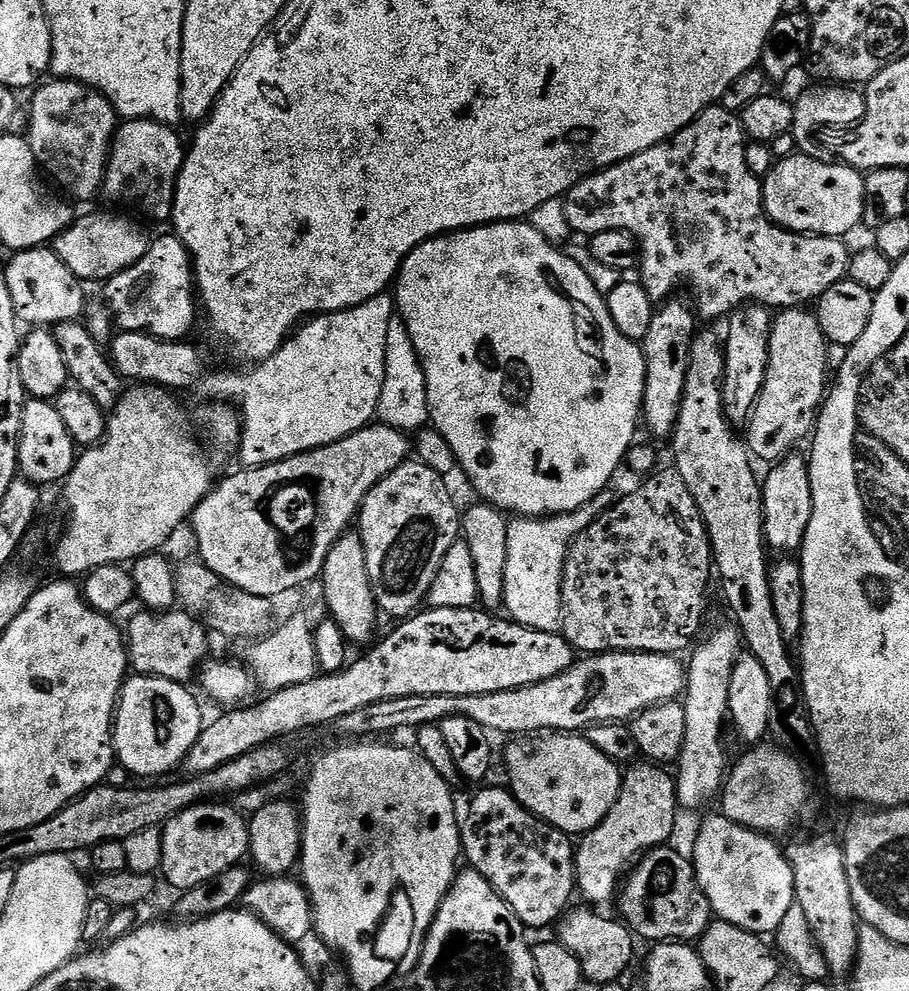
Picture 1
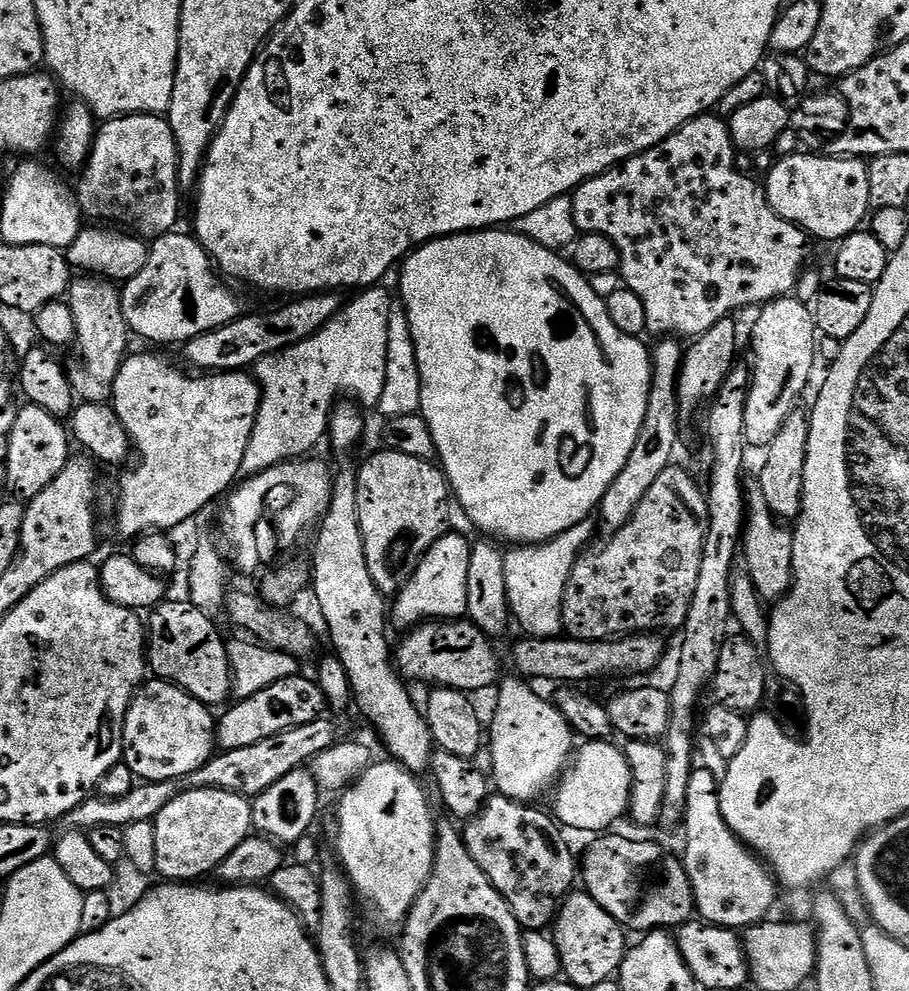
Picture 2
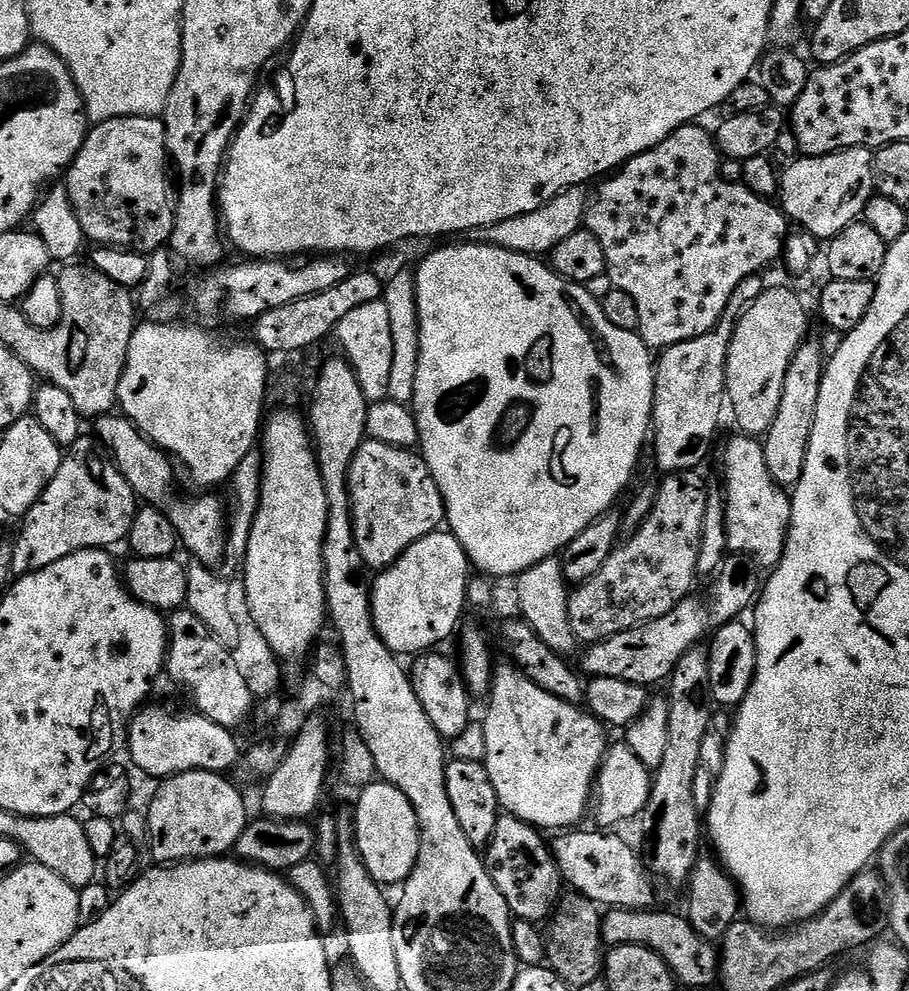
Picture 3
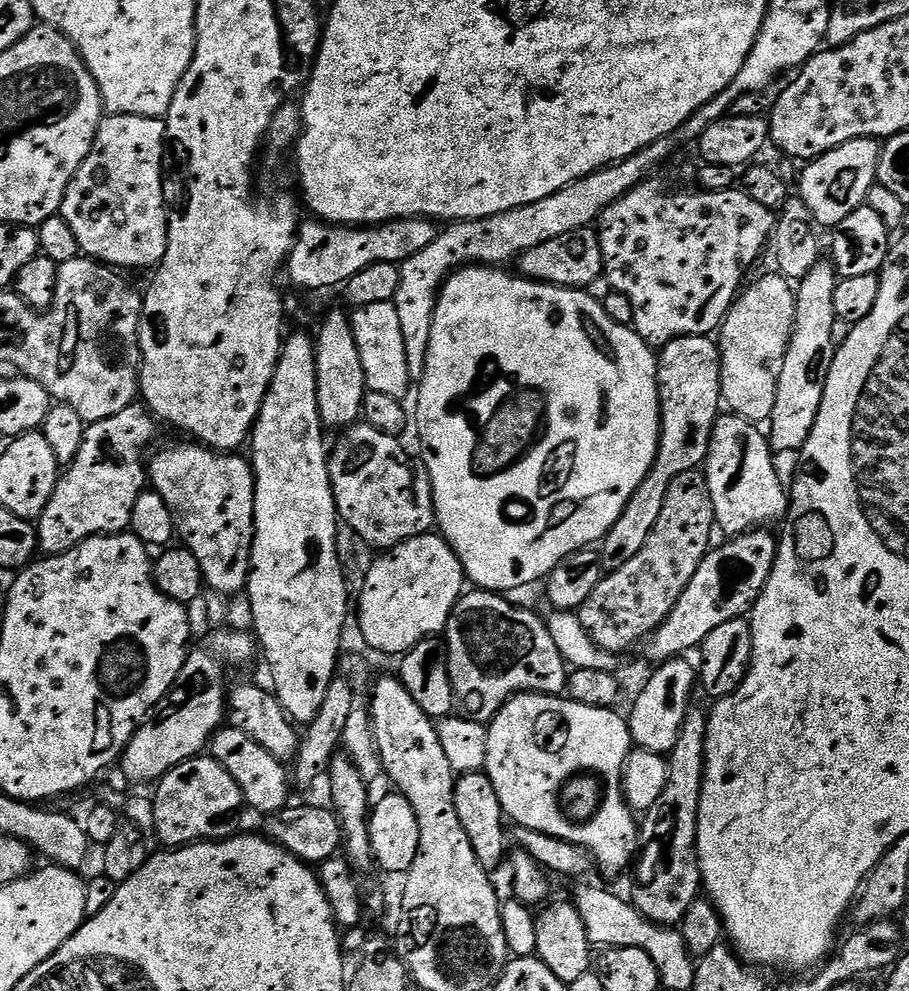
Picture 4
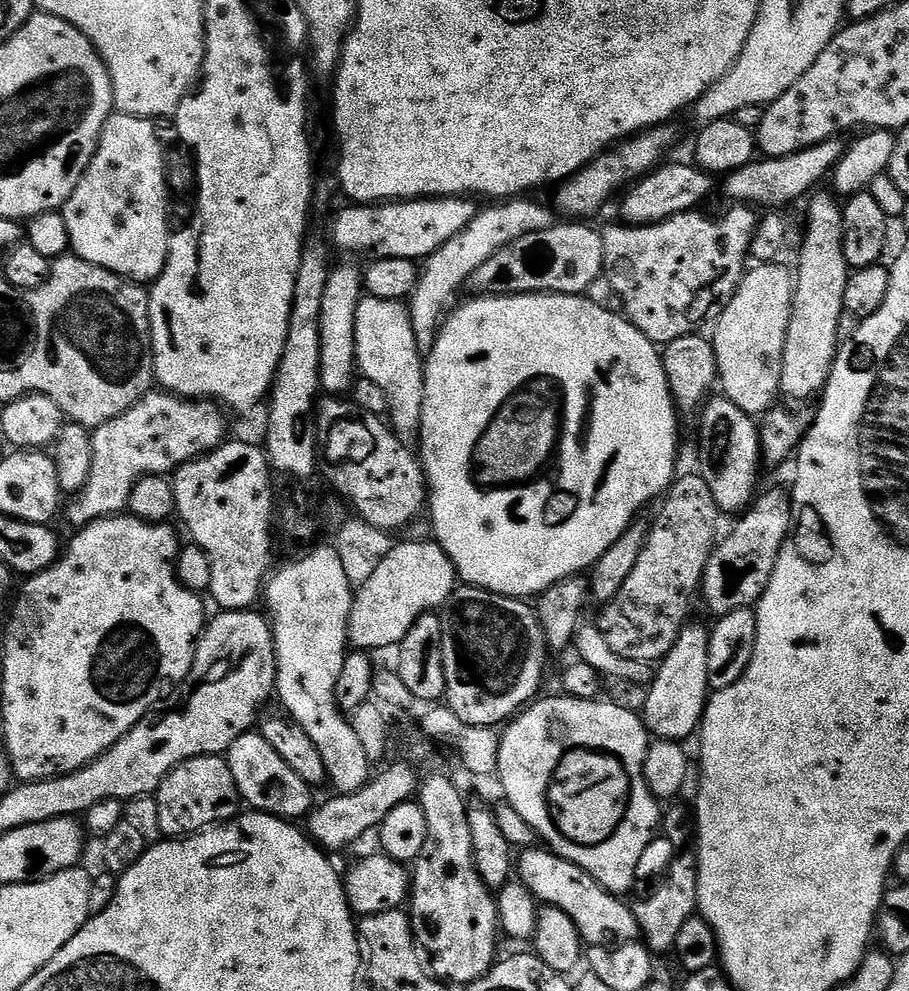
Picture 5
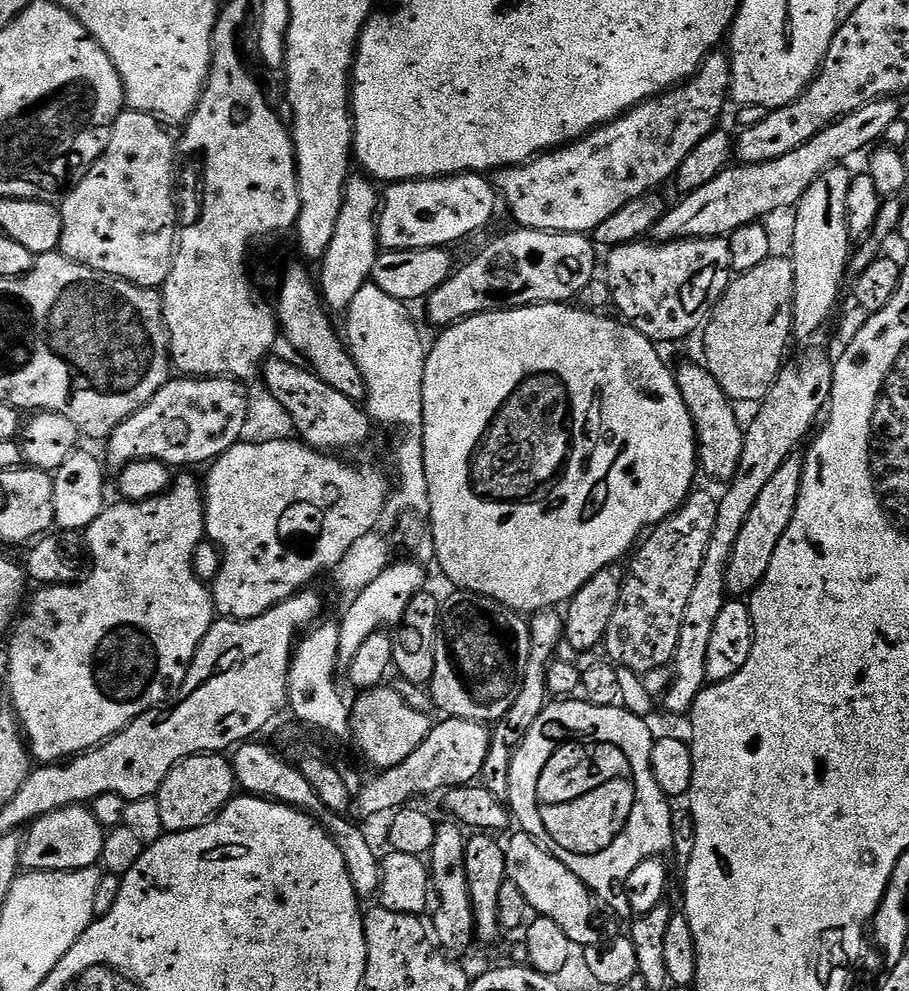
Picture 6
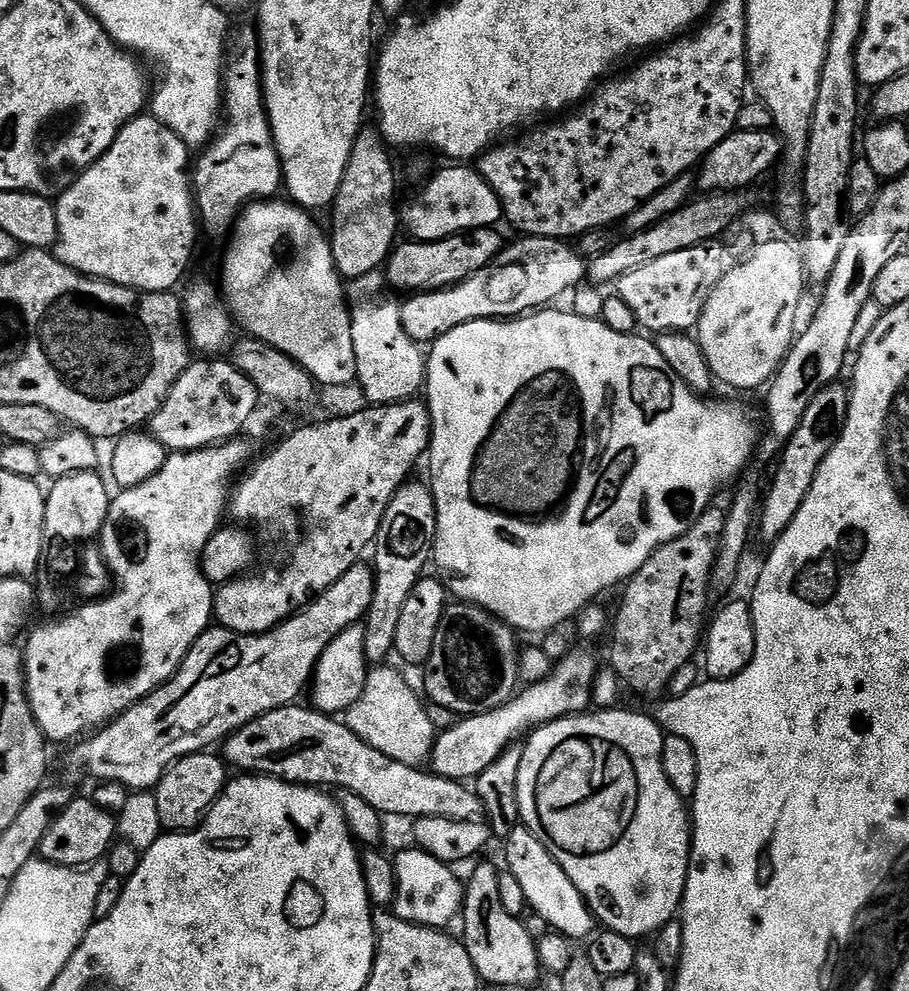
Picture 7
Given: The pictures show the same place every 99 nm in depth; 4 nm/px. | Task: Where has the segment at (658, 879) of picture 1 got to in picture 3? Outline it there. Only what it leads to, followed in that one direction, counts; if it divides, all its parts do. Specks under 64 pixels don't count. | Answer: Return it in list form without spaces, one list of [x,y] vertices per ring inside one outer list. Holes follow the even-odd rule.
[[[568,830],[565,831],[563,834],[557,835],[560,836],[555,841],[554,839],[551,841],[550,847],[552,849],[553,856],[556,857],[556,861],[558,862],[558,870],[560,871],[560,878],[561,881],[565,885],[568,884],[573,893],[580,893],[581,896],[585,896],[586,899],[592,900],[597,906],[603,906],[605,909],[611,910],[613,908],[639,908],[641,910],[648,910],[653,907],[652,904],[656,900],[656,888],[652,883],[654,883],[653,877],[650,875],[649,869],[646,867],[645,861],[642,859],[640,860],[640,856],[638,853],[635,852],[634,849],[631,848],[630,845],[627,844],[626,841],[623,840],[620,836],[612,836],[616,834],[609,834],[607,831],[604,830],[595,830],[596,832],[580,832],[584,830]]]

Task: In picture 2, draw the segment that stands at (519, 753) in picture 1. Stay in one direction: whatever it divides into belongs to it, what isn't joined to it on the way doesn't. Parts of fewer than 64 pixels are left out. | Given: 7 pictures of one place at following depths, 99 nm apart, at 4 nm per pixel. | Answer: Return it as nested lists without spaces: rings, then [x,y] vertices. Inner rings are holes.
[[[589,740],[581,745],[555,785],[556,801],[551,811],[565,829],[604,834],[611,829],[608,828],[611,824],[618,823],[629,811],[632,803],[630,766],[624,757],[623,747],[615,748],[608,740]]]

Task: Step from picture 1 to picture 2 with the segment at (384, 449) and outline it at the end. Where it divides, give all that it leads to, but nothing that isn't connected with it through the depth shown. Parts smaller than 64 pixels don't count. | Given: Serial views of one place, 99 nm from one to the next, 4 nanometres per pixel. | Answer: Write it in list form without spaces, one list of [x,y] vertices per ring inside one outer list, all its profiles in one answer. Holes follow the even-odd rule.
[[[297,458],[275,464],[270,470],[245,479],[244,485],[241,483],[231,489],[220,528],[224,531],[224,540],[229,548],[227,551],[237,573],[245,572],[252,576],[259,570],[259,562],[252,560],[252,548],[260,556],[272,556],[279,548],[290,547],[295,540],[303,538],[304,532],[311,533],[319,525],[330,506],[334,472],[322,461],[312,459]],[[252,516],[265,516],[272,520],[261,530],[260,537],[253,544]]]

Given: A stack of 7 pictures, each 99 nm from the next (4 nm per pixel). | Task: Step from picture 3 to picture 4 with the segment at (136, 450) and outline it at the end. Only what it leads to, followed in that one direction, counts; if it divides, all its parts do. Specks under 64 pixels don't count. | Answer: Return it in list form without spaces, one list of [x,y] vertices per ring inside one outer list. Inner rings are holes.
[[[196,442],[188,444],[158,449],[147,461],[146,480],[151,491],[162,494],[162,502],[174,518],[179,543],[198,558],[205,585],[213,588],[213,593],[229,598],[235,592],[243,593],[248,586],[256,479],[251,463],[240,454],[225,454]]]

